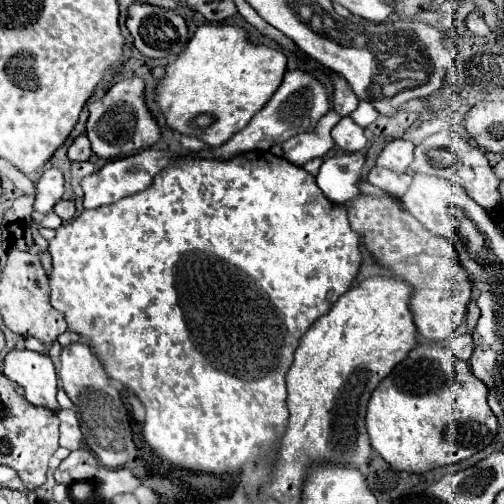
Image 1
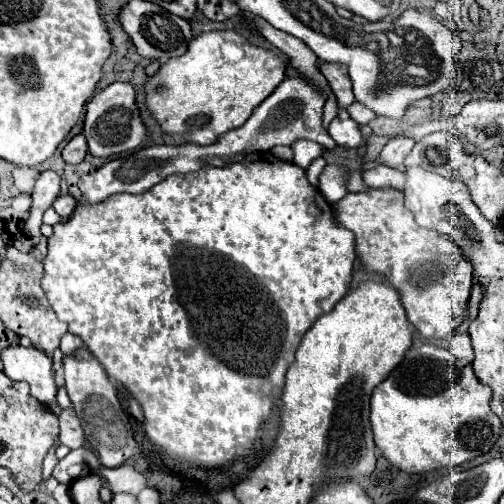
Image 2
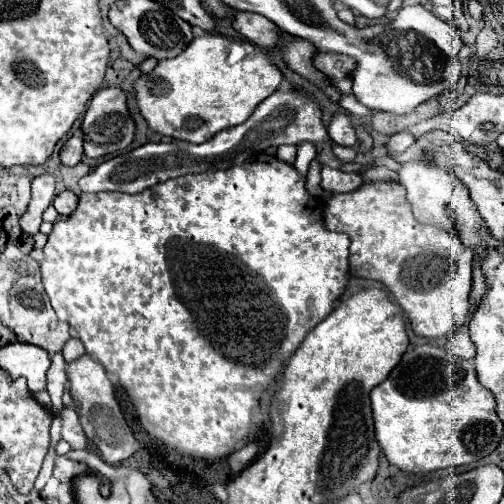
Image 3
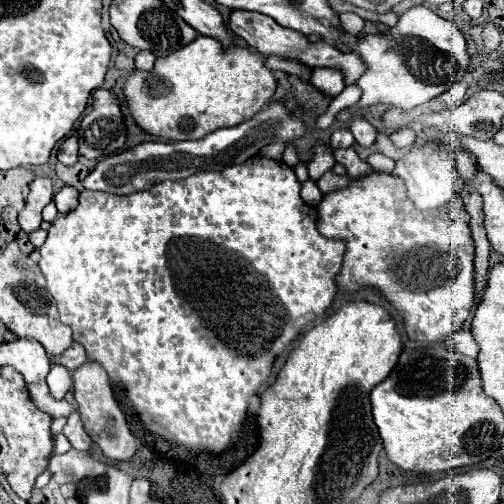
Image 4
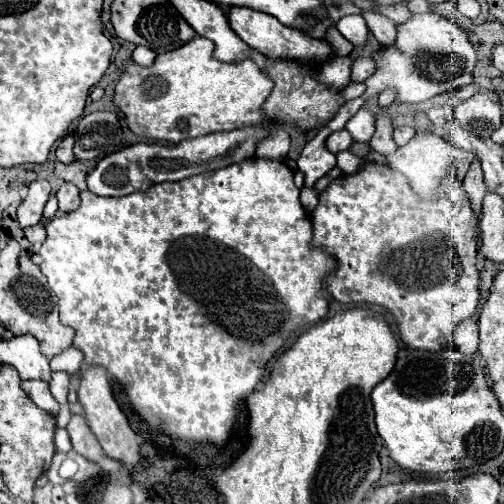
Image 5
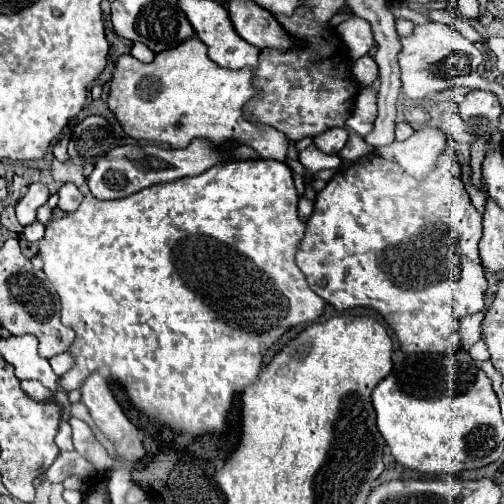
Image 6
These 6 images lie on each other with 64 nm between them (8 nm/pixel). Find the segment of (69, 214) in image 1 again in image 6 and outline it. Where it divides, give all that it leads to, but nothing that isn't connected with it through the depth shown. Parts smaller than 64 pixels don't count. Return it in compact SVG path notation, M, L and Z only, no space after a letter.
M64 184L60 188L60 200L58 200L58 208L64 212L72 212L80 206L80 202L84 200L84 194L74 186L74 184Z

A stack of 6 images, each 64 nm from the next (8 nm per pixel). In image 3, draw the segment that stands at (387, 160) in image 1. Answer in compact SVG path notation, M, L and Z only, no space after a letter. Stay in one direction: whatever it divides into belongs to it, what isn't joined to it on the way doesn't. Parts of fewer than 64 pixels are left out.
M396 132L396 134L392 134L392 136L388 138L386 148L392 150L392 152L404 152L406 148L410 148L410 146L414 144L414 140L416 140L416 138L414 138L410 132Z

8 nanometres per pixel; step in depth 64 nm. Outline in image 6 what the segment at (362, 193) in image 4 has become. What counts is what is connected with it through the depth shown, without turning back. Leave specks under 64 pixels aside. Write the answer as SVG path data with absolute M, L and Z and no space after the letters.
M446 150L440 158L436 168L424 178L424 180L416 180L414 176L410 176L406 170L400 168L400 164L382 158L376 152L370 152L362 158L358 158L352 166L338 170L332 180L326 184L326 188L322 192L318 192L316 202L314 202L314 212L310 216L310 220L306 222L306 234L298 244L296 250L296 264L302 270L302 274L306 276L310 288L328 304L332 304L336 310L346 310L346 308L372 308L376 312L380 312L386 320L386 324L396 332L400 350L404 354L422 354L422 352L438 352L438 354L454 354L456 350L460 350L460 336L458 336L458 322L462 316L468 314L476 314L484 308L484 292L486 292L486 278L484 278L484 270L480 264L480 256L478 256L478 242L482 236L482 216L476 212L476 208L470 202L468 192L464 190L462 178L460 178L460 164L456 160L456 154L452 150Z

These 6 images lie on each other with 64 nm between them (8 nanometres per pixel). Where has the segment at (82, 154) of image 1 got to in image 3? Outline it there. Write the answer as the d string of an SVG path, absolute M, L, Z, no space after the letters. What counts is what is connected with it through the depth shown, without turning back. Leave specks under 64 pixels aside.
M76 132L76 134L72 134L72 136L66 140L64 148L60 150L60 162L62 162L64 166L76 166L76 164L80 162L82 154L84 154L84 150L82 150L82 134Z

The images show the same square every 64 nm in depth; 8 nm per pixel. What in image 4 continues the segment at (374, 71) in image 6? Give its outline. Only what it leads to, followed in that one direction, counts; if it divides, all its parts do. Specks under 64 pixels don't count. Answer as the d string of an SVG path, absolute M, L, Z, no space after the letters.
M232 10L230 14L230 20L228 20L228 26L230 30L240 36L242 40L248 42L248 46L256 52L260 52L262 56L280 56L280 58L288 58L288 60L298 60L310 68L320 68L320 66L328 66L328 68L340 68L346 76L346 84L354 84L364 72L366 72L366 66L364 66L364 60L352 52L348 54L342 54L338 52L332 44L324 42L324 40L318 40L318 42L310 42L306 36L302 36L300 32L296 30L290 30L290 28L284 28L280 24L276 24L276 20L264 16L264 14L258 14L258 12L244 12L244 10Z

